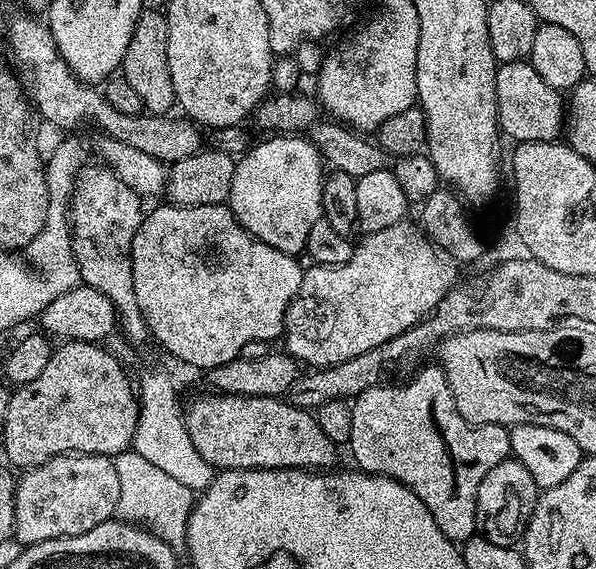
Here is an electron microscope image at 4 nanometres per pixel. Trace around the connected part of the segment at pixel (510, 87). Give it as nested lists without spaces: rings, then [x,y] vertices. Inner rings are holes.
[[[518,59],[508,63],[498,64],[495,68],[497,77],[497,117],[499,129],[504,136],[507,135],[515,143],[528,143],[529,141],[556,142],[560,138],[559,130],[565,127],[565,99],[560,92],[553,90],[541,77],[537,77],[537,69],[527,59]]]

